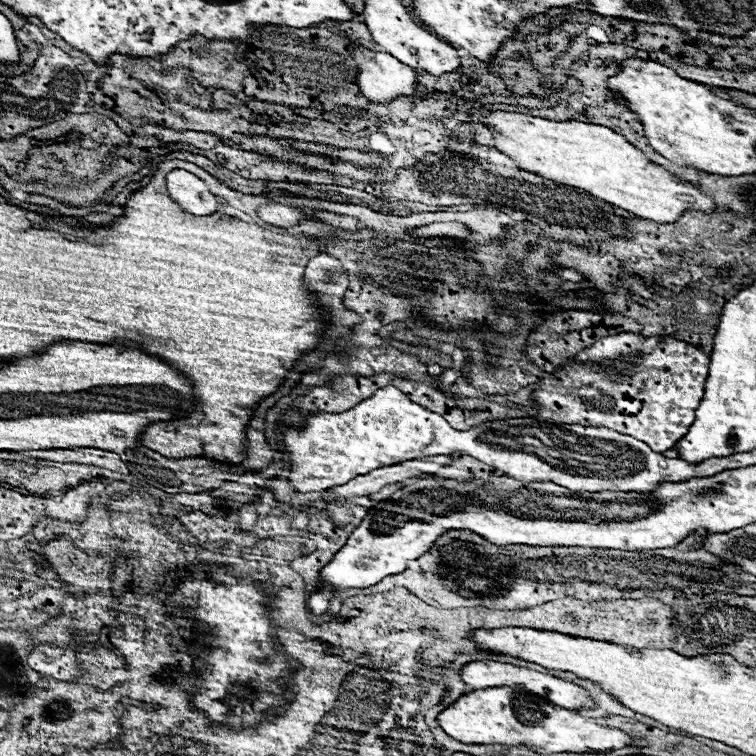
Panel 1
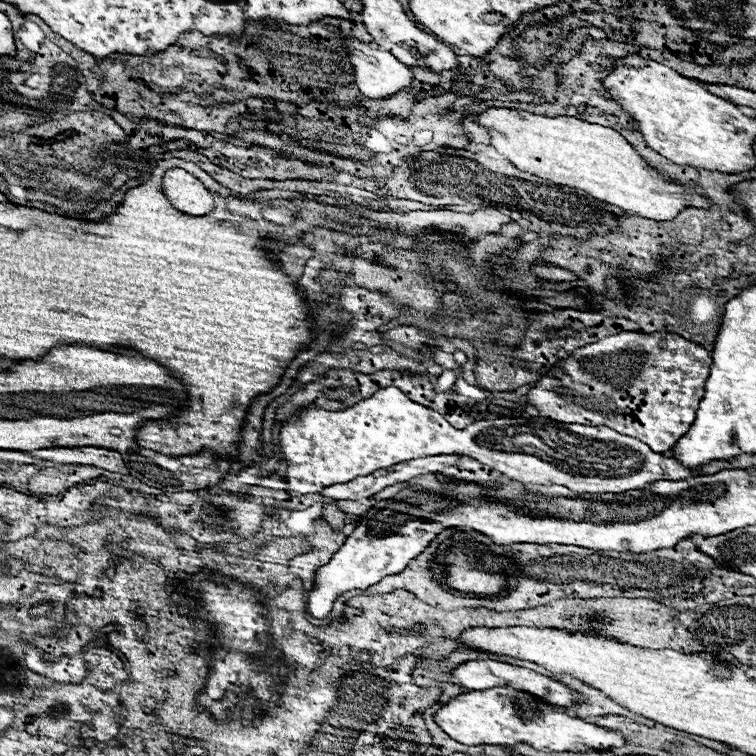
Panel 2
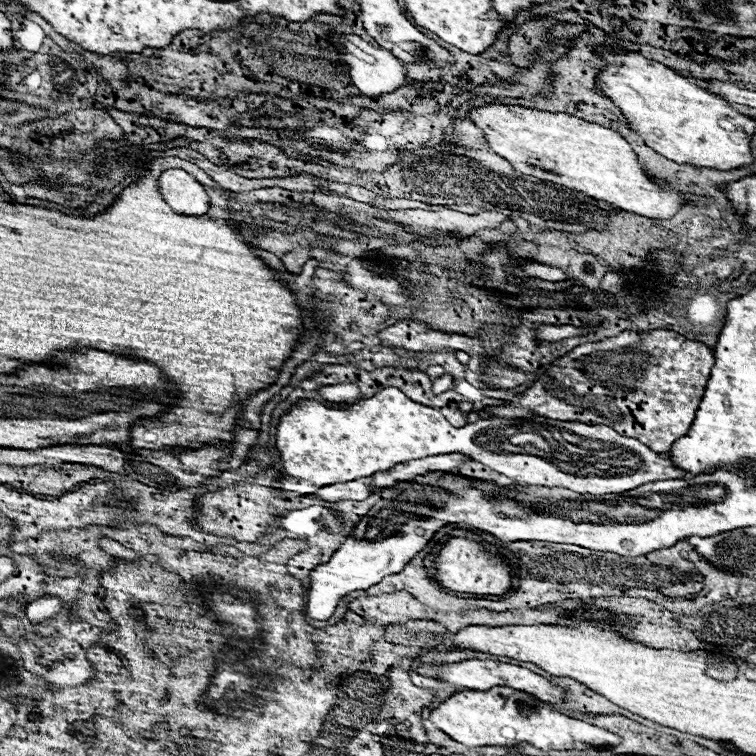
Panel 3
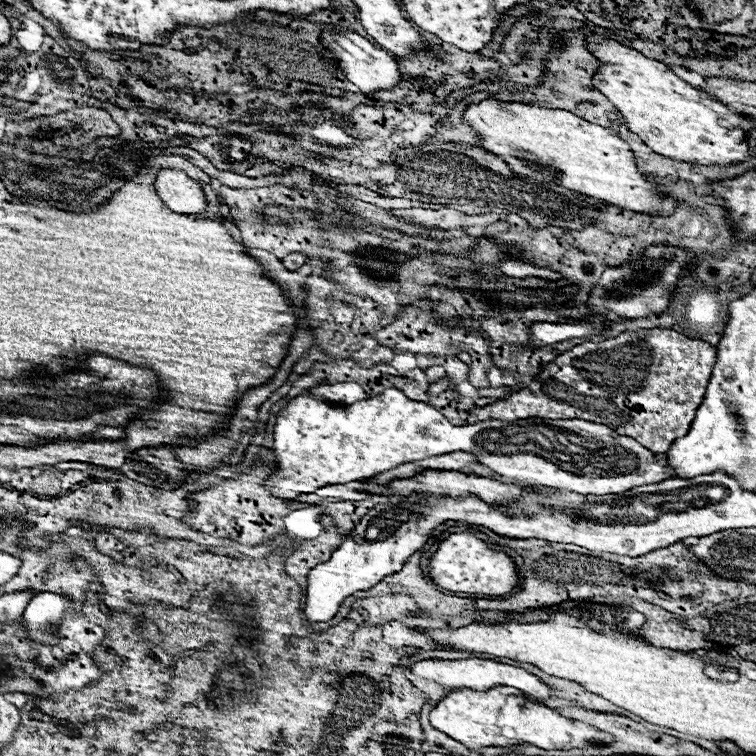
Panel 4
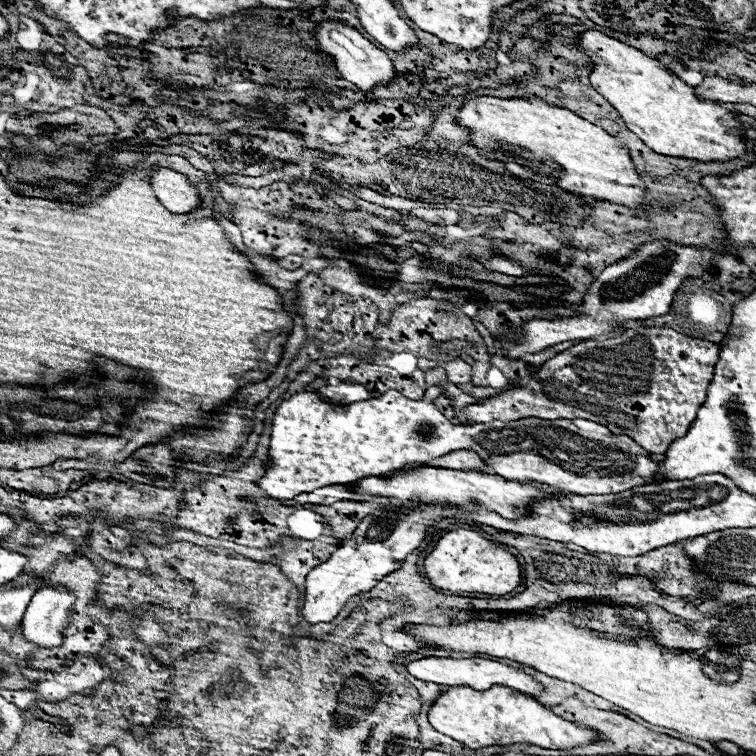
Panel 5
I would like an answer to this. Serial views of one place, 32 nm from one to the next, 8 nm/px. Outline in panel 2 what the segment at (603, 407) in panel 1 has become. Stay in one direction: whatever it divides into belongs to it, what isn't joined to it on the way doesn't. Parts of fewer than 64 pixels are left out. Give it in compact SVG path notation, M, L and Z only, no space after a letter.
M620 332L616 336L606 336L594 344L586 344L584 348L576 350L572 356L568 356L566 360L562 360L556 368L552 368L546 376L542 376L536 382L536 388L532 388L526 396L526 404L524 406L534 406L540 414L550 416L552 420L560 420L560 422L580 422L580 424L590 424L590 426L608 426L620 434L628 434L632 438L640 438L644 444L648 444L652 450L656 452L666 452L672 450L672 446L688 432L688 428L694 422L694 412L698 410L698 402L704 396L704 382L708 378L710 372L710 364L712 364L712 356L710 352L706 352L700 344L688 342L676 334L670 332L654 332L654 334L642 334L642 332Z

